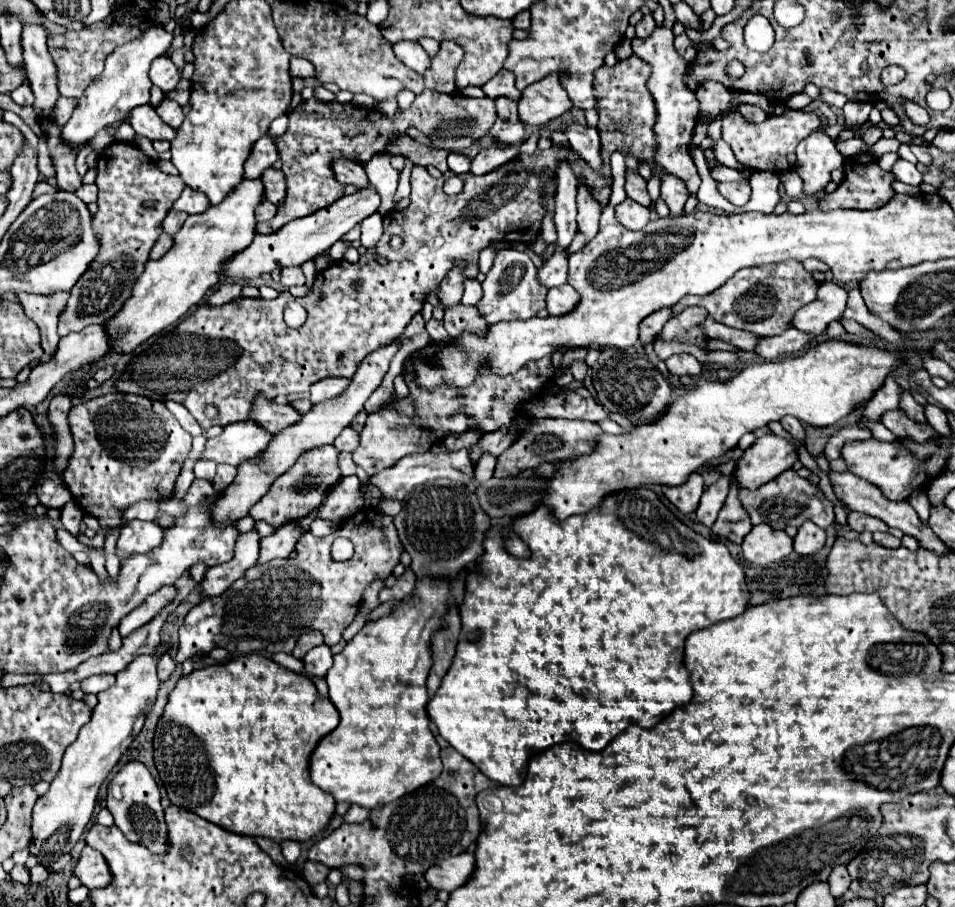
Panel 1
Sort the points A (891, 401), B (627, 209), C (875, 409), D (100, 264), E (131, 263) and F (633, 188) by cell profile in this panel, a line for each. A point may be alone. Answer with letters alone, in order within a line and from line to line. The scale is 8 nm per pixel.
A C
B
D E
F

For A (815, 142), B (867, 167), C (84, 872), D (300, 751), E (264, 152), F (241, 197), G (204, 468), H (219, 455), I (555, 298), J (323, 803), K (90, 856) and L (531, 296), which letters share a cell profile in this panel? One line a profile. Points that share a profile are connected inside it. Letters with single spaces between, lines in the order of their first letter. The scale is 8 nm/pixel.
A
B
C K
D J
E
F
G
H
I
L

